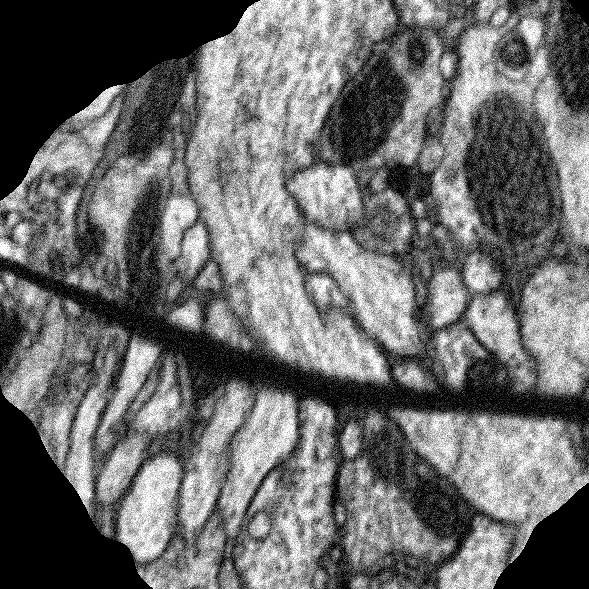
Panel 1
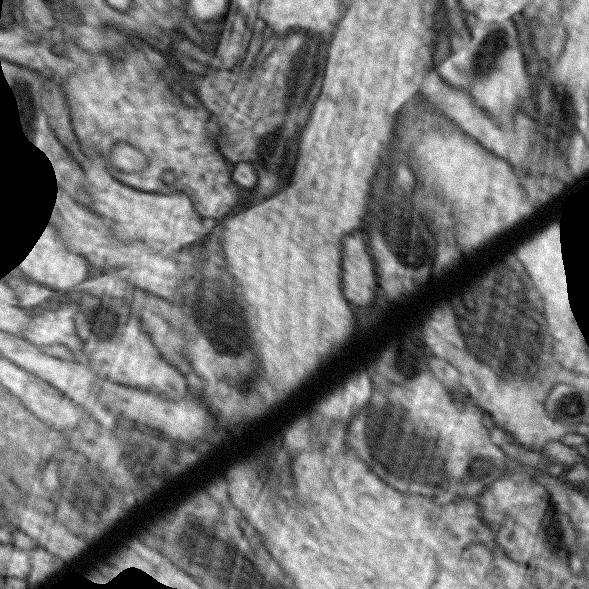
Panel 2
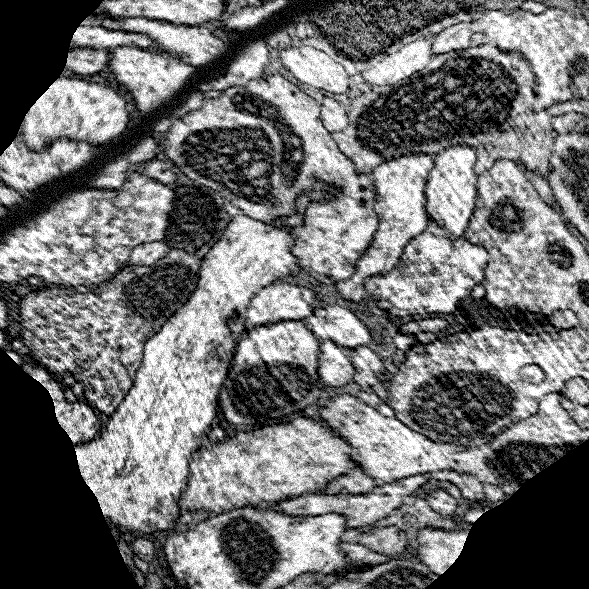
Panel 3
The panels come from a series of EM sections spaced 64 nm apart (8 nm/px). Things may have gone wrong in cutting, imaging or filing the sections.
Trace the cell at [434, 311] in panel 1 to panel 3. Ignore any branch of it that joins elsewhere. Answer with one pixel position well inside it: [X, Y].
[334, 323]

